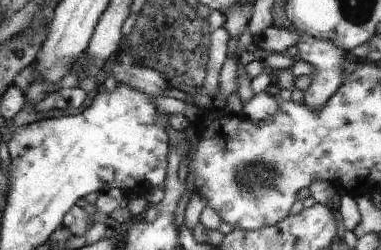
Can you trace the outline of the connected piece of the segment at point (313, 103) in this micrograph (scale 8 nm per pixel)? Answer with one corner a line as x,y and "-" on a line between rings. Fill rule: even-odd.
291,21
290,25
291,29
288,30
294,30
299,37
295,43
299,51
296,60
301,59
313,67
310,75
313,81
304,91
304,103
312,110
318,110
342,87
345,71
343,63
351,57
330,40
299,32

